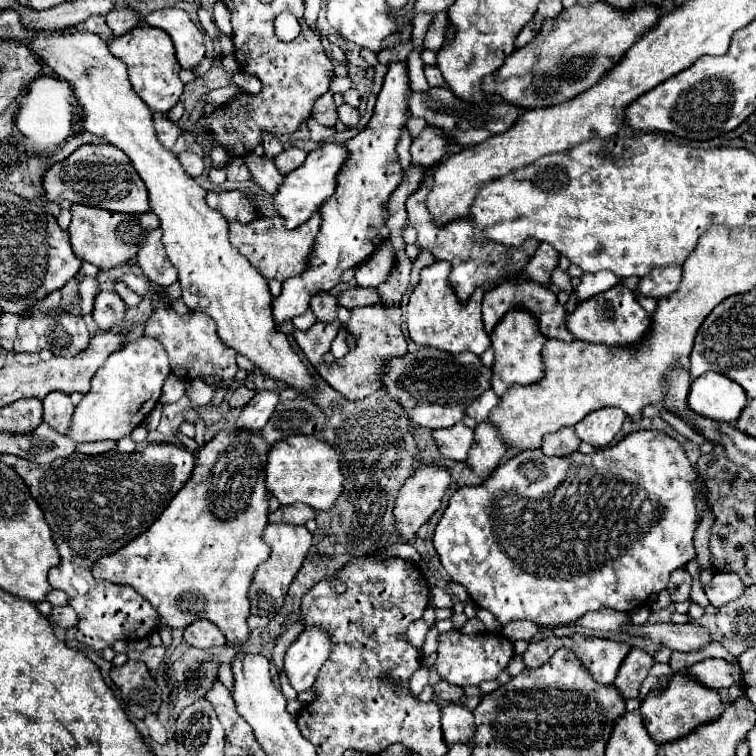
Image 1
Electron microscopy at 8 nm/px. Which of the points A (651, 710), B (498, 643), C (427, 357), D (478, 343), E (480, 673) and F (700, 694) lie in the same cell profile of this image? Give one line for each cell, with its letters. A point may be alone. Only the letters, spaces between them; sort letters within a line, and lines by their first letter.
A F
B E
C
D

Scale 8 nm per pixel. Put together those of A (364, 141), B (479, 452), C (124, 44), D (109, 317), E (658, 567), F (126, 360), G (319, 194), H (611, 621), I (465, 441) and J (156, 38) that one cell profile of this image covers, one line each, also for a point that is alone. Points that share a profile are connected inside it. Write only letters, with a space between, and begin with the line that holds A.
A
B
C J
D
E
F
G
H
I

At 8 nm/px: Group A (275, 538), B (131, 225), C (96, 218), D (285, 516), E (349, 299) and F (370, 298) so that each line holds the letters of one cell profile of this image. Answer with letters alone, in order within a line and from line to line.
A
B C
D
E F

